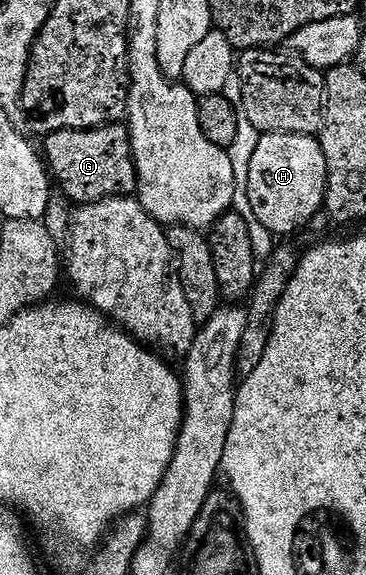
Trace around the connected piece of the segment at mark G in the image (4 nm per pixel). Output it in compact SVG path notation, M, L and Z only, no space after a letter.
M124 124L96 126L92 130L59 130L43 139L42 154L51 177L64 189L63 197L73 203L99 203L112 200L115 194L132 194L136 188L136 162L132 158L132 142L128 139L128 127Z

